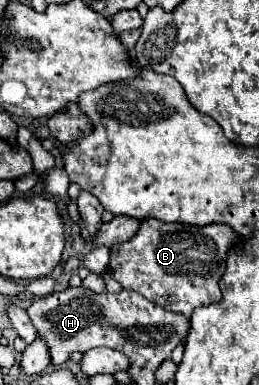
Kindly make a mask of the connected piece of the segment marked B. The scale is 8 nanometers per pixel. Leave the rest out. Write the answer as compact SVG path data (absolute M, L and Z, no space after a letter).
M145 219L127 243L111 247L109 273L123 289L141 293L165 311L191 317L195 307L221 301L219 279L225 273L227 253L237 243L239 237L229 225L211 223L203 227L185 227L181 223Z

